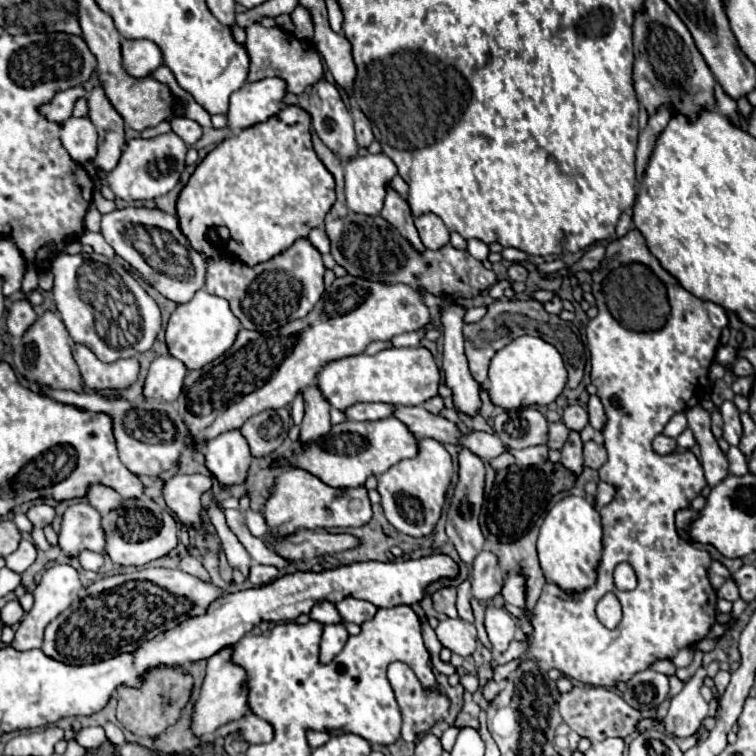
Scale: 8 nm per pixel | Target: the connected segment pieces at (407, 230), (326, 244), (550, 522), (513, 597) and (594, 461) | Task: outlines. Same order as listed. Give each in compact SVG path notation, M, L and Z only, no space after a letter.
M386 184L386 202L384 202L384 208L380 212L380 216L384 220L388 220L392 226L396 226L400 230L400 234L416 248L416 250L424 250L420 238L418 238L418 232L414 228L414 216L410 214L410 208L408 208L408 202L406 198L402 198L396 190L390 188L390 184Z
M314 228L314 230L310 230L310 234L308 234L308 242L310 242L320 254L330 252L330 240L328 240L328 236L324 234L322 228Z
M566 496L554 504L540 528L538 558L546 580L554 582L560 590L576 594L594 586L602 558L602 524L596 508L578 496Z
M512 572L506 578L506 582L502 584L502 592L500 594L504 596L506 602L522 608L524 606L524 596L526 596L526 580L524 580L524 576L518 574L518 572Z
M594 440L586 442L584 444L584 464L588 468L598 470L604 462L606 462L606 450L604 450L604 446L602 444L596 444Z

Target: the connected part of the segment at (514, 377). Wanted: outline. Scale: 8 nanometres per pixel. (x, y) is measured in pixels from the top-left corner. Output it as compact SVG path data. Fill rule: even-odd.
M520 336L498 350L490 362L488 396L494 406L514 410L522 406L548 406L566 386L566 368L560 352L536 336Z

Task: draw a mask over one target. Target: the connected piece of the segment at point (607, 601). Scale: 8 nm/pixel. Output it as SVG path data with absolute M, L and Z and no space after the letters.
M608 592L600 598L598 606L596 606L596 614L598 614L598 620L606 626L606 628L616 628L620 618L622 618L622 608L620 608L620 602L618 598Z

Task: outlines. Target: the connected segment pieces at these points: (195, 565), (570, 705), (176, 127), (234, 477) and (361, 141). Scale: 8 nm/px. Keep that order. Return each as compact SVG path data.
M184 556L184 558L180 560L177 570L188 572L188 574L192 574L192 576L196 576L196 578L204 580L204 582L211 582L208 572L204 570L204 566L202 566L202 564L198 562L198 558L194 558L194 556Z
M574 686L570 692L562 694L558 708L564 722L582 738L588 738L590 742L606 740L612 736L628 738L632 732L638 730L638 724L642 720L642 714L634 710L630 704L626 704L622 696L618 696L608 688L596 688L596 686Z
M174 118L170 122L170 126L172 126L172 132L178 134L188 146L192 146L202 136L202 128L198 126L198 122L194 122L190 118Z
M230 430L210 440L204 450L206 468L222 488L244 484L252 454L246 438L238 430Z
M362 110L352 112L352 116L354 116L354 124L356 124L356 142L358 142L358 146L368 148L368 146L370 146L370 142L374 140L372 124L370 124L370 120L364 116L364 112L362 112Z

